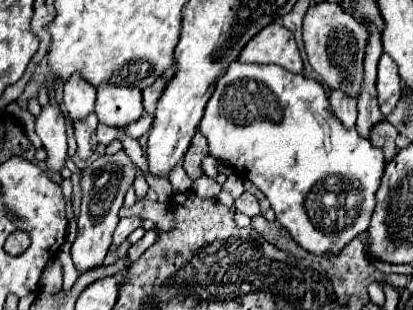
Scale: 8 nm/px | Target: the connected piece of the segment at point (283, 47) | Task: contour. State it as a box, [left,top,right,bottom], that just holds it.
[239,24,303,74]

